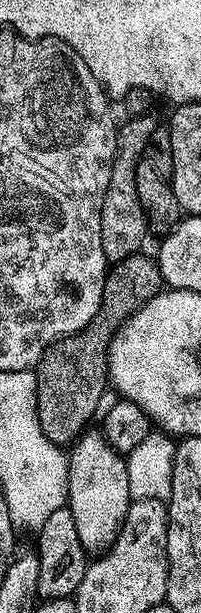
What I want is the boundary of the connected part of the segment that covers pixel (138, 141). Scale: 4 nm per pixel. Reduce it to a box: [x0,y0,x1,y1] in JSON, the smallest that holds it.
[101,111,157,262]

